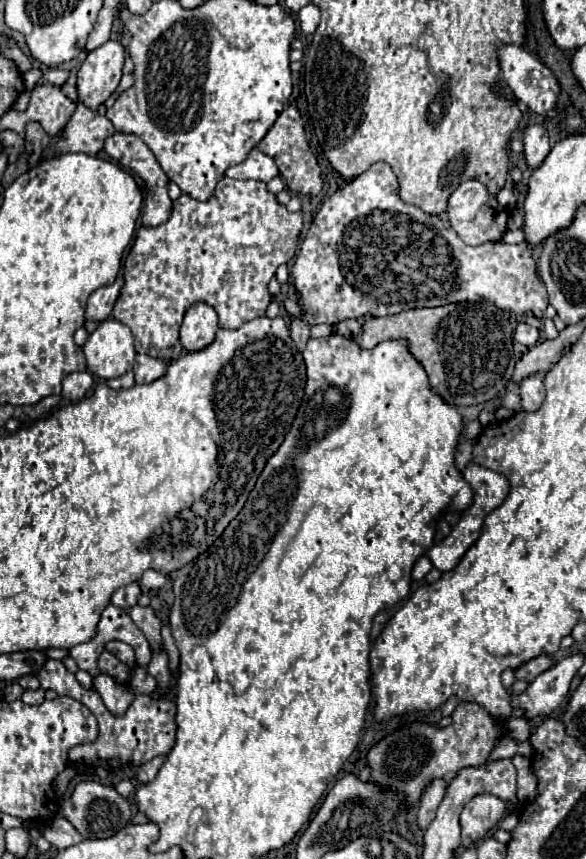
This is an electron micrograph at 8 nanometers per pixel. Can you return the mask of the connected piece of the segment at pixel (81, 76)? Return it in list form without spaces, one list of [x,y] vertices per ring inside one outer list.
[[[107,41],[91,51],[77,71],[79,101],[89,109],[103,105],[119,87],[125,49],[119,41]]]

